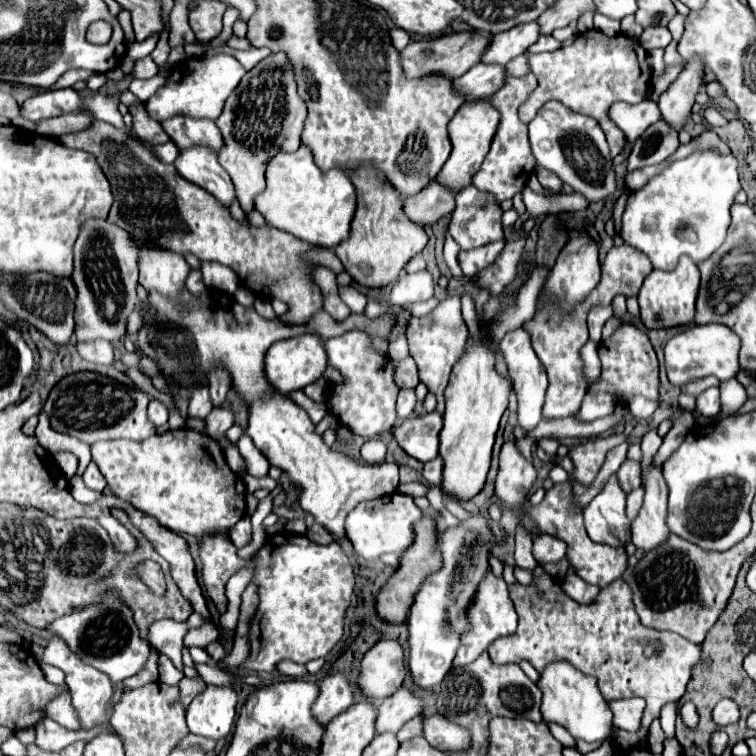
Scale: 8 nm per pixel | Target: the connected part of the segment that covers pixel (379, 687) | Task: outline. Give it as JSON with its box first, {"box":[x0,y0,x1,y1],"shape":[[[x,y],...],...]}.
{"box":[358,637,404,699],"shape":[[[384,637],[364,655],[358,683],[366,697],[384,699],[402,685],[404,677],[404,649],[398,639]]]}

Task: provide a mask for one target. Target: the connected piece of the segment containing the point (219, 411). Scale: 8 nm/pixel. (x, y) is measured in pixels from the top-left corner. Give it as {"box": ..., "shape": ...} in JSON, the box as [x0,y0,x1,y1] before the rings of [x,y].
{"box":[205,407,234,437],"shape":[[[214,407],[210,415],[205,419],[206,433],[210,437],[220,437],[224,435],[232,425],[234,425],[234,415],[230,409],[224,407]]]}

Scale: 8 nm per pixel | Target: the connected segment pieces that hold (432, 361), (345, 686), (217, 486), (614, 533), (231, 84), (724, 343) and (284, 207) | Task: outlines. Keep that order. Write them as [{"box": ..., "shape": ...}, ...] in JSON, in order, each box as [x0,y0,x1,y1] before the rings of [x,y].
[{"box":[406,295,468,413],"shape":[[[452,295],[444,301],[440,301],[438,307],[424,317],[410,317],[406,331],[412,331],[406,335],[408,335],[410,355],[416,361],[418,371],[420,371],[420,381],[428,387],[430,393],[436,395],[436,399],[438,399],[436,411],[444,413],[444,389],[448,385],[450,371],[452,371],[454,363],[460,359],[464,343],[468,339],[468,327],[460,313],[460,297]]]},{"box":[312,673,354,723],"shape":[[[334,673],[320,683],[320,695],[312,707],[320,723],[328,723],[354,703],[354,685],[348,673]]]},{"box":[92,429,250,615],"shape":[[[178,429],[140,443],[98,441],[92,445],[92,461],[100,467],[108,489],[116,497],[156,517],[160,525],[198,539],[206,595],[214,603],[216,613],[222,615],[228,607],[226,583],[232,575],[246,569],[250,559],[242,559],[236,545],[226,537],[228,529],[246,513],[246,487],[242,477],[226,465],[218,443],[192,429]]]},{"box":[584,475,632,547],"shape":[[[616,475],[610,477],[602,493],[584,509],[584,525],[596,543],[612,547],[624,547],[630,543],[632,521],[626,515],[626,493],[616,483]]]},{"box":[144,53,246,123],"shape":[[[226,53],[200,57],[200,59],[188,59],[186,63],[182,63],[182,67],[172,69],[170,75],[166,77],[166,83],[150,97],[150,101],[144,103],[146,111],[158,123],[164,123],[166,119],[180,117],[180,115],[216,121],[218,115],[222,113],[224,101],[234,91],[234,87],[240,83],[244,73],[246,69],[234,57]]]},{"box":[664,323,740,387],"shape":[[[712,323],[712,325],[690,327],[690,329],[674,335],[670,339],[670,343],[664,347],[666,371],[670,375],[670,383],[676,387],[682,387],[684,383],[690,383],[694,379],[702,379],[708,375],[714,375],[720,381],[732,379],[740,371],[738,349],[740,349],[740,339],[726,325]]]},{"box":[254,147,356,247],"shape":[[[300,147],[296,153],[278,153],[268,163],[266,189],[254,199],[254,207],[280,231],[286,231],[310,245],[336,247],[350,235],[350,223],[356,211],[356,193],[342,169],[330,169],[326,173],[320,171],[314,165],[312,153]]]}]

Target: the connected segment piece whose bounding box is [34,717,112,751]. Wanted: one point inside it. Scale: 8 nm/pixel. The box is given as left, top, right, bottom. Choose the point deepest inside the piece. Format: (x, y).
(49, 735)

